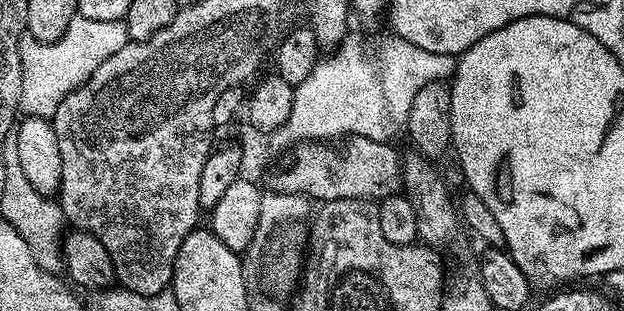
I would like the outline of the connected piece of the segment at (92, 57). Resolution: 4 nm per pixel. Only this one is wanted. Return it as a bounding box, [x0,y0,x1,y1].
[20,17,130,119]

